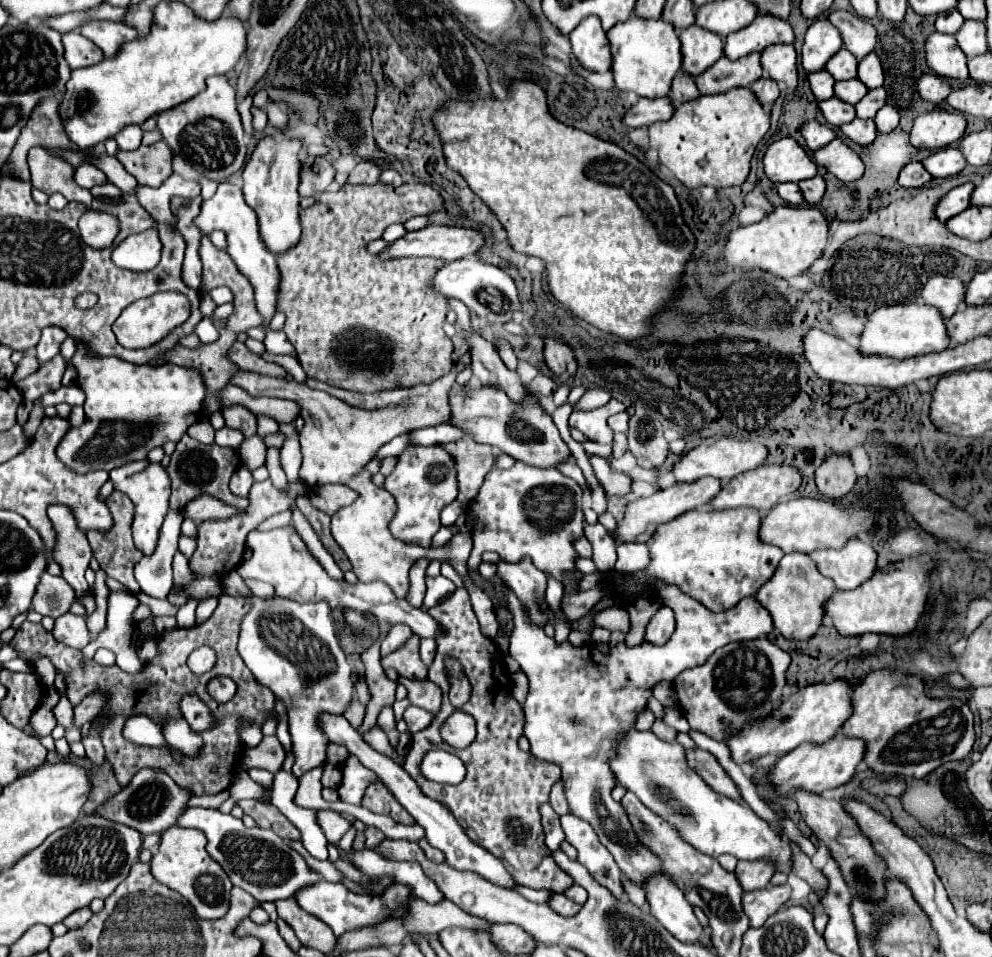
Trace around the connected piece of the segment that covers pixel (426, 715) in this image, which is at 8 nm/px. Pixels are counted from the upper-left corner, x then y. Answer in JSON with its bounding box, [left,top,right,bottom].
[403,706,433,732]

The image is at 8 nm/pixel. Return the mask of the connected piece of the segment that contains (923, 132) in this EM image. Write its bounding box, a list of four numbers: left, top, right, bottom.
[911,110,965,150]

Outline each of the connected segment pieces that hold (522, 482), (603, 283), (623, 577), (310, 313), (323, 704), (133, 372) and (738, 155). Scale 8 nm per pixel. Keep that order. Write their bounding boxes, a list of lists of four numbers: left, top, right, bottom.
[[468,462,583,580],[433,80,695,340],[611,508,783,612],[277,184,453,394],[225,572,355,778],[57,344,207,474],[649,88,769,188]]

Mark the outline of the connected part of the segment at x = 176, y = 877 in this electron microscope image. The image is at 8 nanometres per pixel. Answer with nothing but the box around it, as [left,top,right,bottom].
[151,826,233,920]

